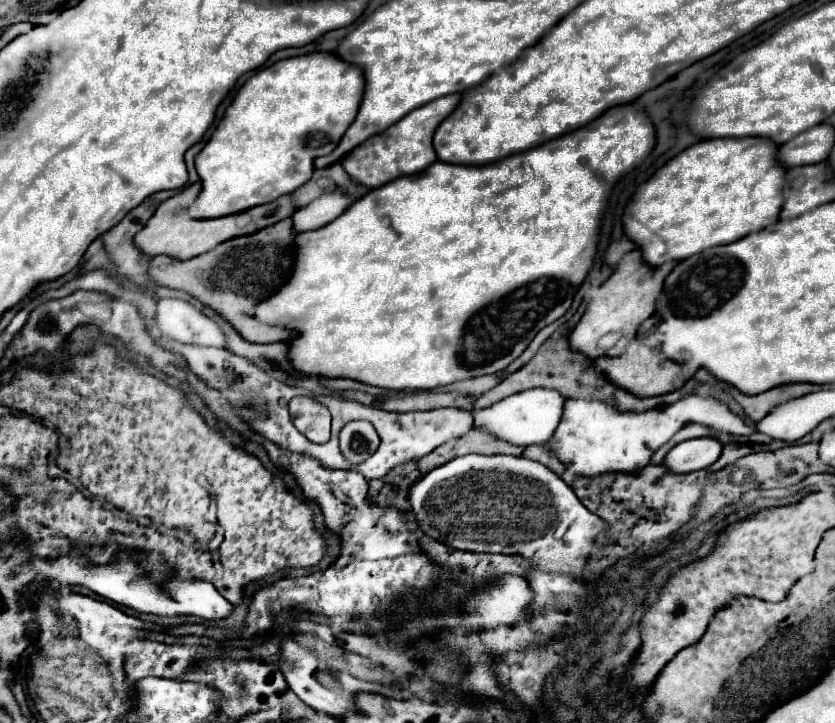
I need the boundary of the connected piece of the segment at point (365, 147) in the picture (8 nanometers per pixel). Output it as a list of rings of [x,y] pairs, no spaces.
[[[445,95],[441,99],[435,99],[415,111],[411,111],[409,115],[405,115],[401,121],[397,121],[393,127],[385,129],[379,135],[369,137],[365,143],[361,143],[357,149],[353,149],[349,155],[343,157],[341,165],[347,171],[347,175],[359,183],[365,185],[369,189],[377,189],[397,177],[403,175],[415,175],[425,171],[425,167],[429,167],[431,163],[437,161],[431,139],[433,133],[437,129],[437,125],[459,105],[461,95]]]

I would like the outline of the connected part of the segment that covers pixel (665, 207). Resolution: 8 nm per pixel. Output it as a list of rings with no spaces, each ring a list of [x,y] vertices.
[[[761,137],[707,139],[687,147],[637,187],[623,209],[623,233],[645,255],[645,263],[655,267],[669,261],[683,261],[713,245],[727,245],[765,229],[779,219],[783,203],[785,169],[777,163],[775,149],[777,145],[773,141]]]

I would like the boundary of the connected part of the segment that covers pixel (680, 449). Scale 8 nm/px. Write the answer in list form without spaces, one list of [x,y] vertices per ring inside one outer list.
[[[699,437],[683,441],[677,447],[673,447],[665,455],[663,465],[671,473],[693,473],[713,465],[719,455],[721,455],[721,443],[717,439]]]

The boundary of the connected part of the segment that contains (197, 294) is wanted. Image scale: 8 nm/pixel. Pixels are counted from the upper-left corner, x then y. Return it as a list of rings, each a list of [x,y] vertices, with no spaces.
[[[283,219],[253,235],[229,239],[217,245],[215,249],[211,249],[211,253],[197,255],[187,261],[177,261],[165,255],[157,255],[149,263],[149,279],[155,281],[157,285],[163,285],[169,289],[181,289],[191,297],[199,299],[205,307],[217,311],[223,319],[227,319],[239,331],[239,335],[245,335],[245,339],[253,343],[287,341],[295,337],[293,331],[279,329],[279,327],[259,327],[259,325],[253,327],[255,319],[249,311],[259,301],[271,297],[277,291],[277,287],[285,283],[285,277],[291,271],[293,255],[295,255],[293,239],[295,239],[295,233],[291,229],[291,219]]]

